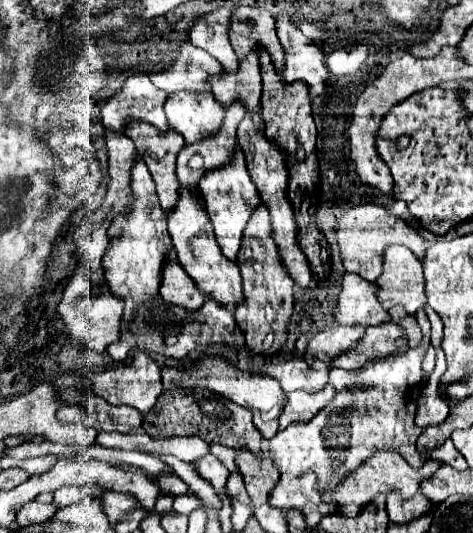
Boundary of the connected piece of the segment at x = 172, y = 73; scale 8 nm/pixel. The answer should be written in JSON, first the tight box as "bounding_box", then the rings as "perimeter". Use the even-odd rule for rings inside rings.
{"bounding_box":[148,42,220,94],"perimeter":[[[184,42],[176,60],[160,72],[150,72],[148,78],[166,94],[178,90],[210,90],[208,76],[218,74],[220,68],[218,60],[206,54],[206,50]]]}

